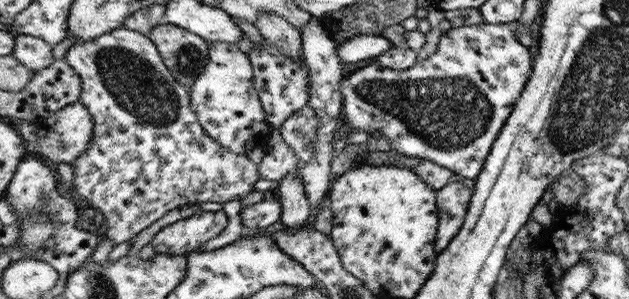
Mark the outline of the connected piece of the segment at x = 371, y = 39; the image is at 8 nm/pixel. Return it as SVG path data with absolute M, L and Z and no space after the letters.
M359 35L343 43L337 43L337 46L340 61L353 64L369 58L375 59L376 56L391 50L394 44L383 35Z

